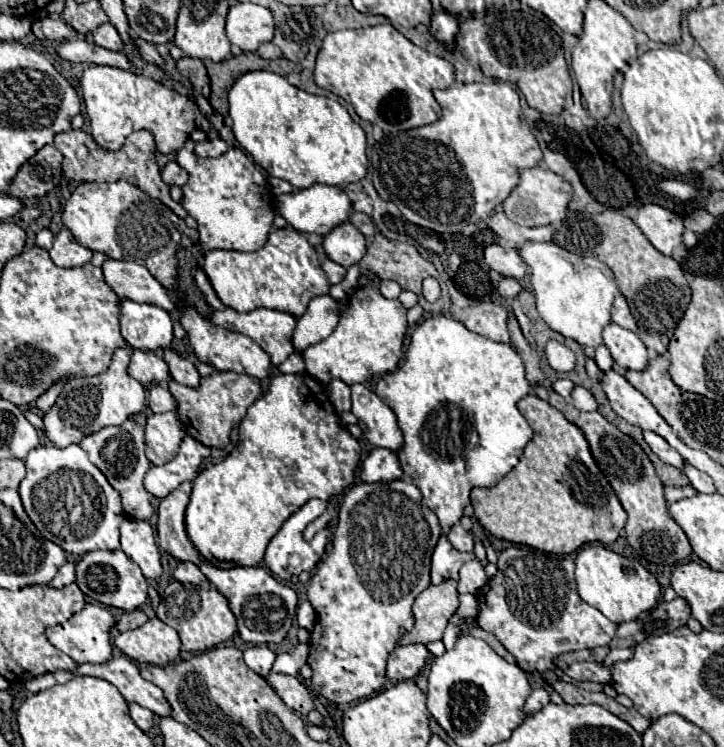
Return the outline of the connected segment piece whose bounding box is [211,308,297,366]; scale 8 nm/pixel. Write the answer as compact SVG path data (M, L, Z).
M257 308L253 312L237 312L237 310L223 310L223 312L215 312L211 316L211 322L221 326L221 328L227 328L231 332L239 332L239 334L245 334L249 336L253 342L257 342L269 356L271 356L271 362L273 366L279 366L287 360L287 356L293 352L293 330L295 330L295 324L297 324L297 318L287 314L287 312L279 312L279 310L267 310L267 308Z

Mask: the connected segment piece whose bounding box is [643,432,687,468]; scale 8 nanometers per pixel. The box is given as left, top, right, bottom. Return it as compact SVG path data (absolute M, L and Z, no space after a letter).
M643 432L643 436L645 436L645 442L649 444L649 448L651 448L665 464L671 464L671 466L675 466L675 468L683 468L683 466L687 464L685 458L683 458L677 450L673 450L673 448L667 444L665 438L657 436L655 432Z

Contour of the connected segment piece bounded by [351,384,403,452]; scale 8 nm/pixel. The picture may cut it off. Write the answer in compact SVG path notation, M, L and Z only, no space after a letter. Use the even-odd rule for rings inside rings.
M363 384L351 386L351 412L357 416L357 424L365 438L377 448L391 448L393 452L401 448L403 436L399 432L395 414L387 404L379 400L375 392Z

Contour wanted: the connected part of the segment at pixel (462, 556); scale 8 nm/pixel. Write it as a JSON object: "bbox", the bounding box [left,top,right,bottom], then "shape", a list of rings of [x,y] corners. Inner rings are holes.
{"bbox":[431,534,475,584],"shape":[[[441,534],[431,556],[431,584],[441,584],[449,578],[457,580],[459,568],[469,560],[475,560],[475,554],[455,550],[447,536]]]}

